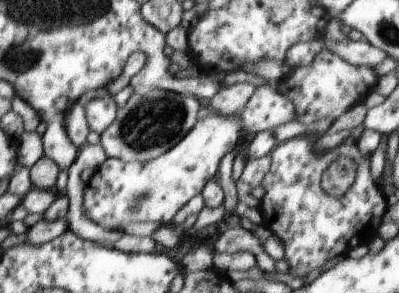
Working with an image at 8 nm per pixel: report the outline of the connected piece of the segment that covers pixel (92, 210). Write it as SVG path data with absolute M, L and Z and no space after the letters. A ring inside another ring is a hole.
M199 107L191 130L165 154L142 163L107 157L87 184L81 185L85 216L103 228L121 231L129 222L171 224L173 214L191 196L200 194L203 182L216 175L219 160L235 148L241 130L239 113L227 116L215 114L210 107Z

